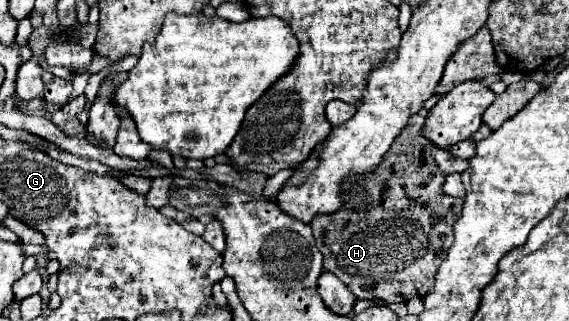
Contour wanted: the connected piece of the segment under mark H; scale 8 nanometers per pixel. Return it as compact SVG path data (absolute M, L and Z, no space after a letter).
M422 113L410 119L410 125L396 137L384 161L376 169L376 175L350 177L342 185L344 211L334 213L334 217L318 215L312 223L316 247L324 255L324 271L334 273L356 295L356 299L382 299L390 305L406 303L412 297L424 297L434 285L434 275L454 243L452 227L462 213L464 201L442 191L446 177L432 159L432 143L420 135L422 123Z

